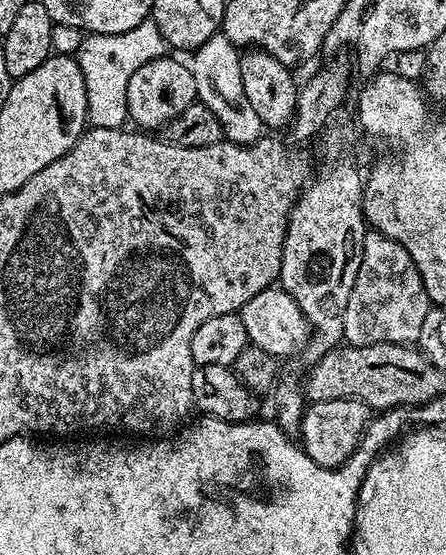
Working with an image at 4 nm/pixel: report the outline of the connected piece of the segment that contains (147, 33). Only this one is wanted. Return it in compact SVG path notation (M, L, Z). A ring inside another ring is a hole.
M150 17L137 25L137 29L129 29L129 33L88 34L77 49L79 68L85 77L88 124L101 129L123 127L128 122L127 94L133 73L137 73L137 69L149 61L164 58L168 51L169 46L161 29Z

